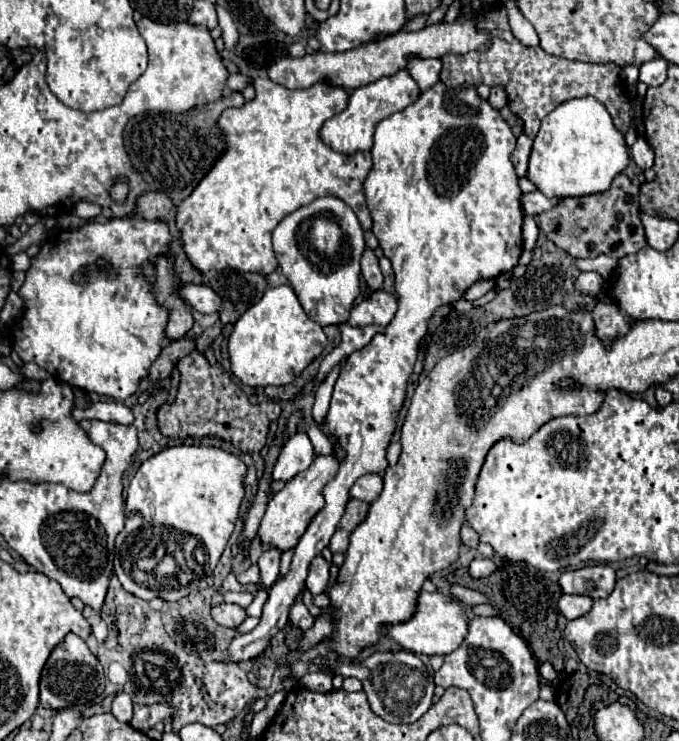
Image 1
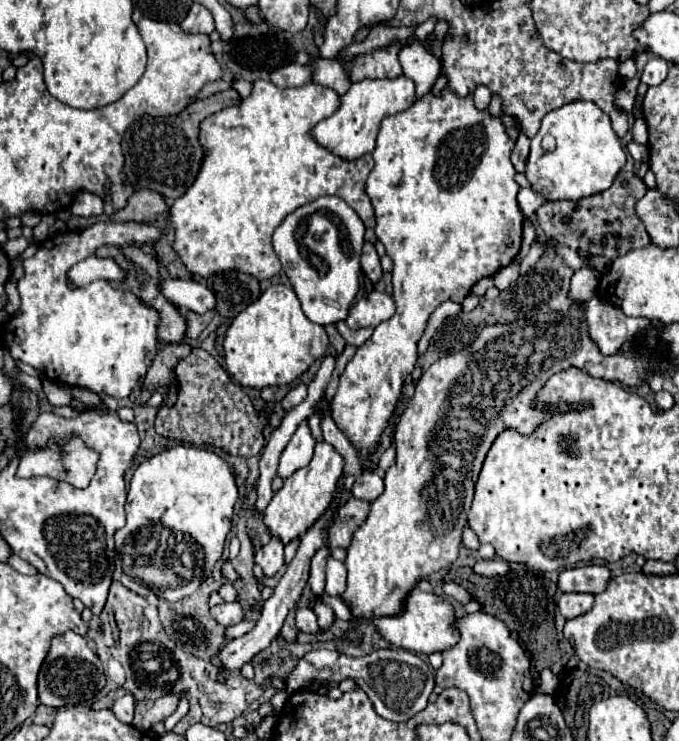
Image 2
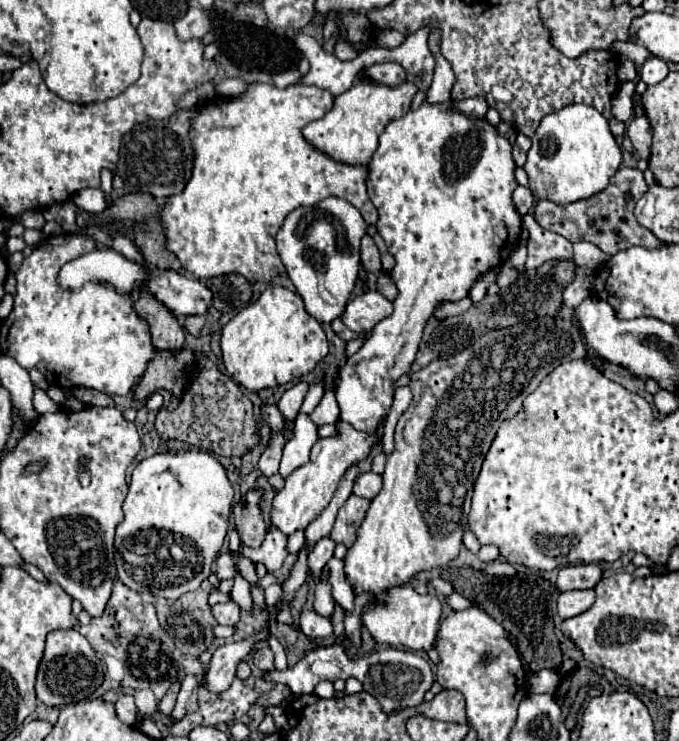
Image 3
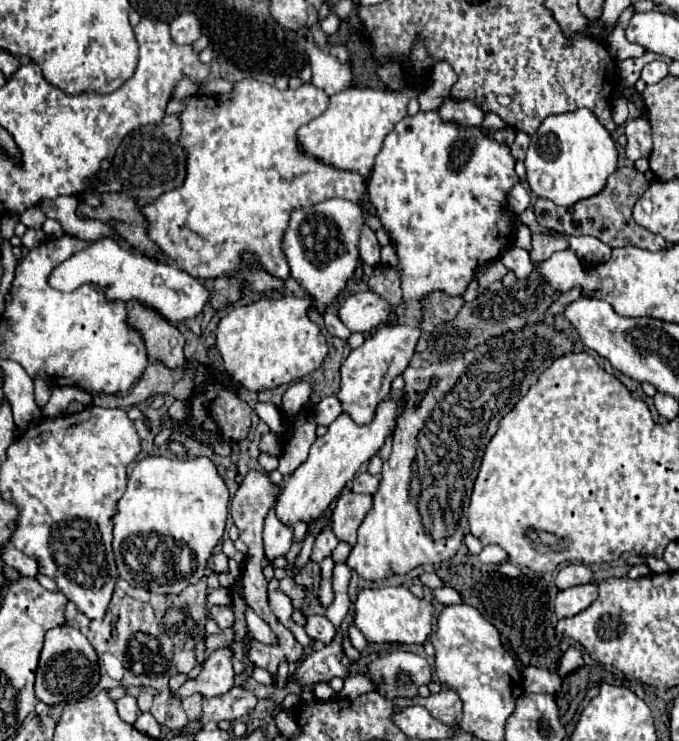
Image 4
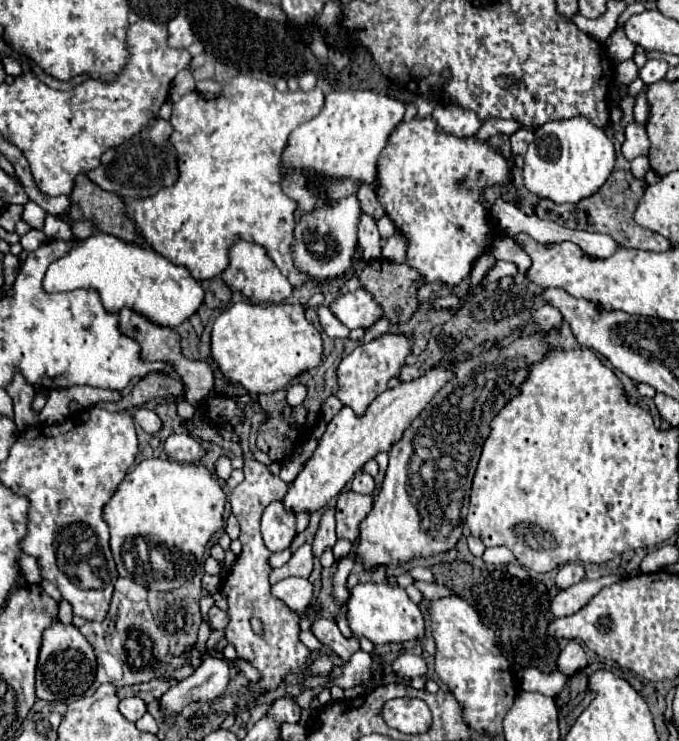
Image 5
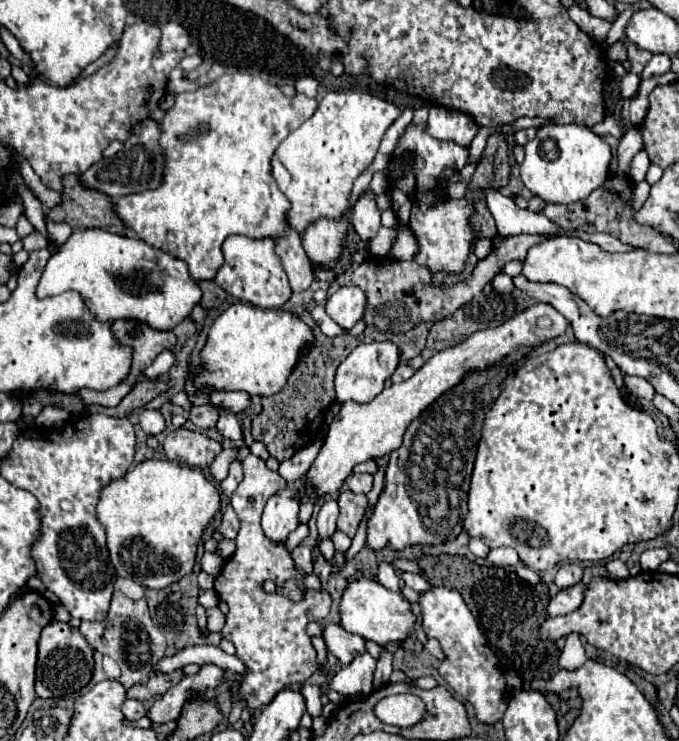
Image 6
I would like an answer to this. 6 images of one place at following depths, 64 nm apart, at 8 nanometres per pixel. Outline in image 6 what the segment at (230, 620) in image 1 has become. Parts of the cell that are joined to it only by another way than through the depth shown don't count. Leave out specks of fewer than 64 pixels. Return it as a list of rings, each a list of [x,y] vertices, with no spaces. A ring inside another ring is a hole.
[[[216,606],[216,608],[208,608],[208,610],[206,610],[206,616],[207,630],[212,633],[219,633],[226,621],[226,617],[220,612],[220,608],[218,608],[218,606]]]

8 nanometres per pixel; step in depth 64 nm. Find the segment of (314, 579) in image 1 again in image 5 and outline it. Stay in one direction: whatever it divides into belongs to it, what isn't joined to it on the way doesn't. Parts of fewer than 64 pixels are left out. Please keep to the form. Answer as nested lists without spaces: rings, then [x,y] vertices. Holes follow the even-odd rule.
[[[334,506],[326,508],[322,518],[320,518],[320,526],[318,526],[318,532],[314,536],[314,542],[312,542],[312,552],[314,556],[322,556],[324,548],[328,546],[334,546],[336,544],[336,532],[334,532]]]

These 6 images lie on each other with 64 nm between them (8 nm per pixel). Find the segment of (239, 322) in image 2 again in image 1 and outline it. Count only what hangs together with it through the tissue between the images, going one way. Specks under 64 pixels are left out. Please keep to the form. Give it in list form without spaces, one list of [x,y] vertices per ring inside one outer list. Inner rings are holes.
[[[292,286],[268,288],[262,300],[248,308],[234,324],[228,338],[230,370],[246,386],[284,386],[324,352],[326,342],[322,326],[306,316]]]

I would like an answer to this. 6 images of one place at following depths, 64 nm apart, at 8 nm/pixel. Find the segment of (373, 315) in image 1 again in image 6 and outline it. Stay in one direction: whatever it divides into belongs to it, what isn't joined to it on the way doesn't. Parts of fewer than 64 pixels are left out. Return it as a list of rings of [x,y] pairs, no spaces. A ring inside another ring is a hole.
[[[342,286],[326,300],[328,316],[344,330],[350,330],[362,318],[364,306],[366,294],[356,286]]]

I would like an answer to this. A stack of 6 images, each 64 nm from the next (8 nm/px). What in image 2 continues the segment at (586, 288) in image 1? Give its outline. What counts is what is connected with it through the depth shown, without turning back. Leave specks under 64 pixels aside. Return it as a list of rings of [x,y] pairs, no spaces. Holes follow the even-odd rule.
[[[580,268],[574,272],[572,280],[570,280],[570,300],[574,302],[586,302],[596,294],[598,288],[598,280],[600,280],[600,272],[594,268]]]

